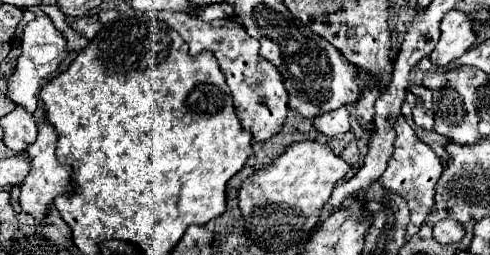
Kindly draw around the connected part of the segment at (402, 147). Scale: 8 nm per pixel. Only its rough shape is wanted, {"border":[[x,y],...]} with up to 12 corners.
{"border":[[400,115],[380,183],[408,201],[408,239],[434,209],[442,161]]}

